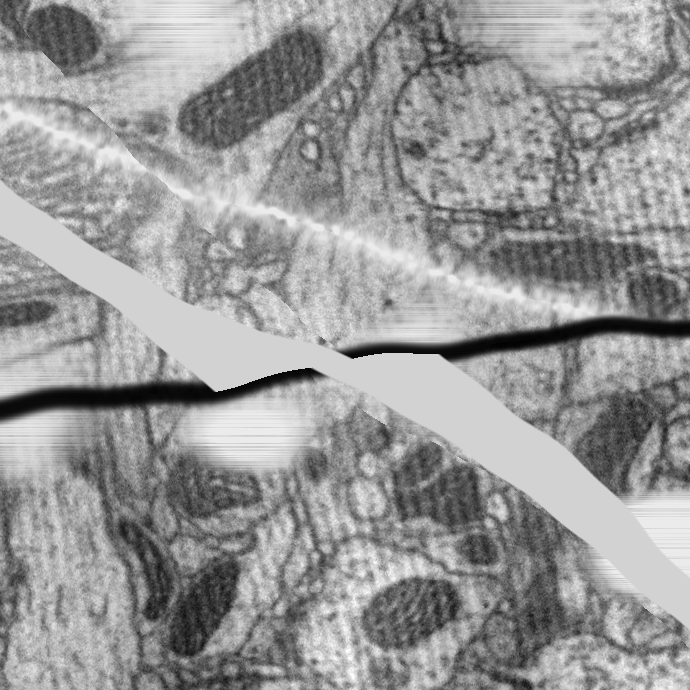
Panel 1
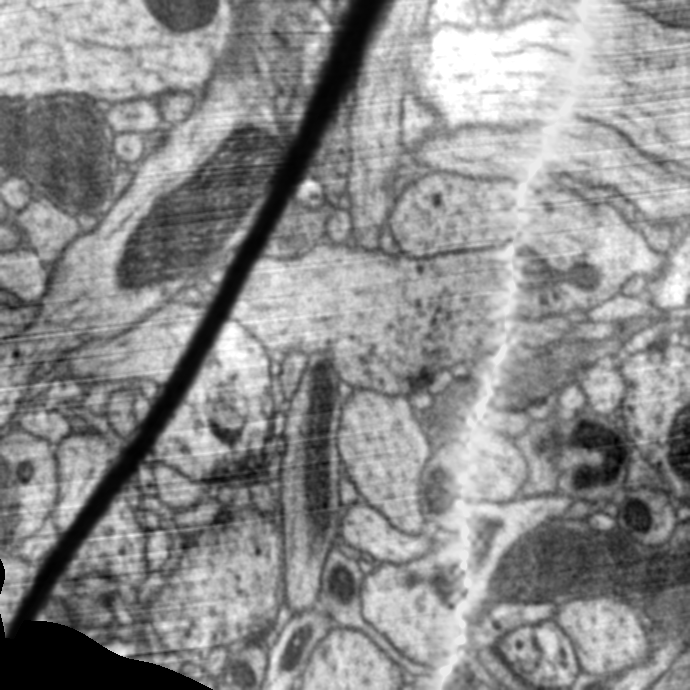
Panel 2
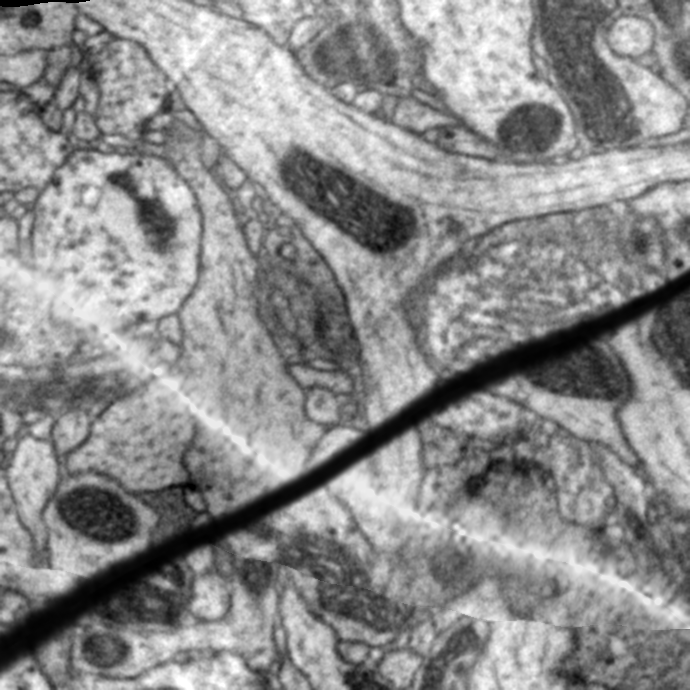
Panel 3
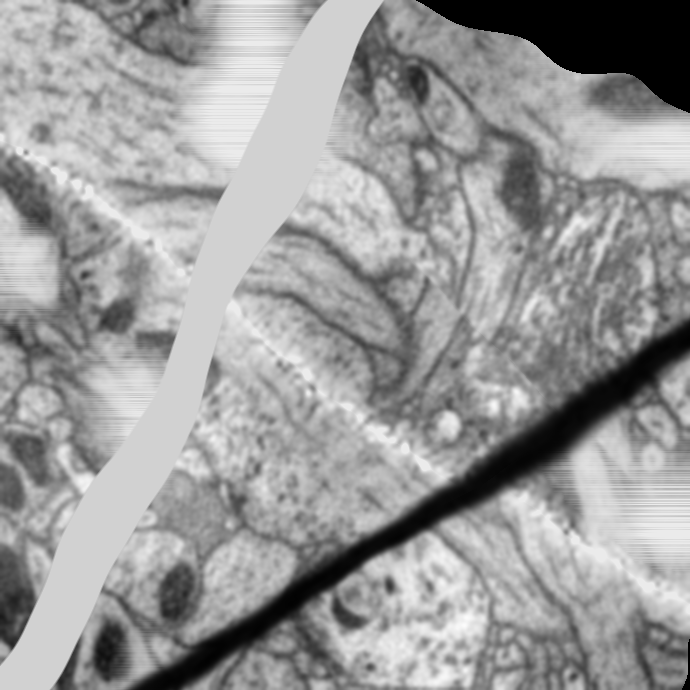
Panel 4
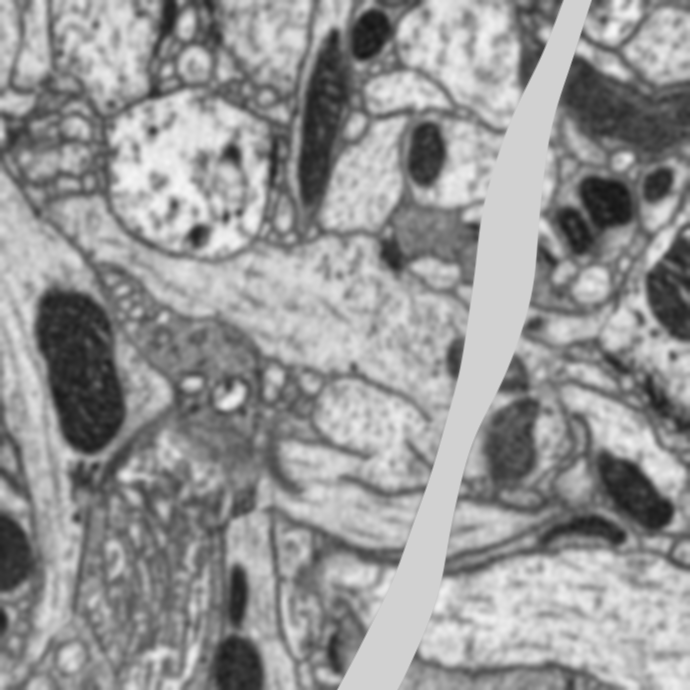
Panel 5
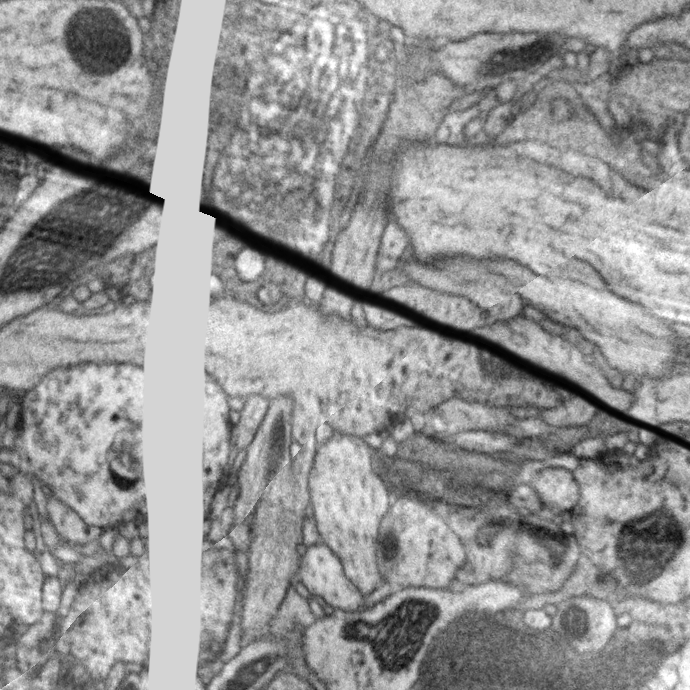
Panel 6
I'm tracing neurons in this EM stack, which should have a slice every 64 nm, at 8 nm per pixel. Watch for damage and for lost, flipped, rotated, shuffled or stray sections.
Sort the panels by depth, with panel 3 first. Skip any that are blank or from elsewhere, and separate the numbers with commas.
3, 1, 5, 4, 2, 6

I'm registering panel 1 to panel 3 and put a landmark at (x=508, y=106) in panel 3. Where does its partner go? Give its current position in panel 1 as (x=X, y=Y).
(x=83, y=12)

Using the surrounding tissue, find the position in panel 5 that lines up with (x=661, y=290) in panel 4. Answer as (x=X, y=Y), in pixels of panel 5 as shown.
(x=93, y=629)

